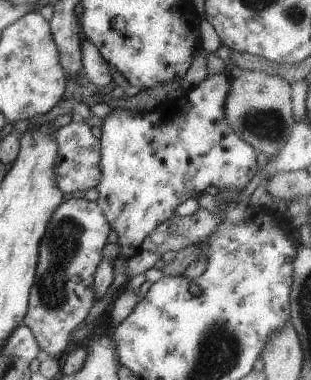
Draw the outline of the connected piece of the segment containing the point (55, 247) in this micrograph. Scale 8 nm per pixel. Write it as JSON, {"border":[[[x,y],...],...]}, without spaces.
{"border":[[[67,196],[62,204],[54,208],[50,220],[40,238],[37,252],[34,284],[29,290],[29,299],[24,318],[20,321],[33,334],[40,350],[44,350],[51,357],[60,357],[69,345],[69,334],[86,318],[88,310],[94,301],[92,296],[93,274],[100,264],[102,246],[106,244],[106,236],[110,226],[94,201]]]}

